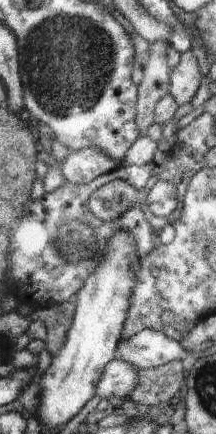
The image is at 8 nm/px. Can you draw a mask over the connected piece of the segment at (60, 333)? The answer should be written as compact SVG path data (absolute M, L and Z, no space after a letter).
M66 302L49 307L36 308L36 319L41 319L48 326L47 348L58 355L65 346L69 331L76 317L77 303Z

